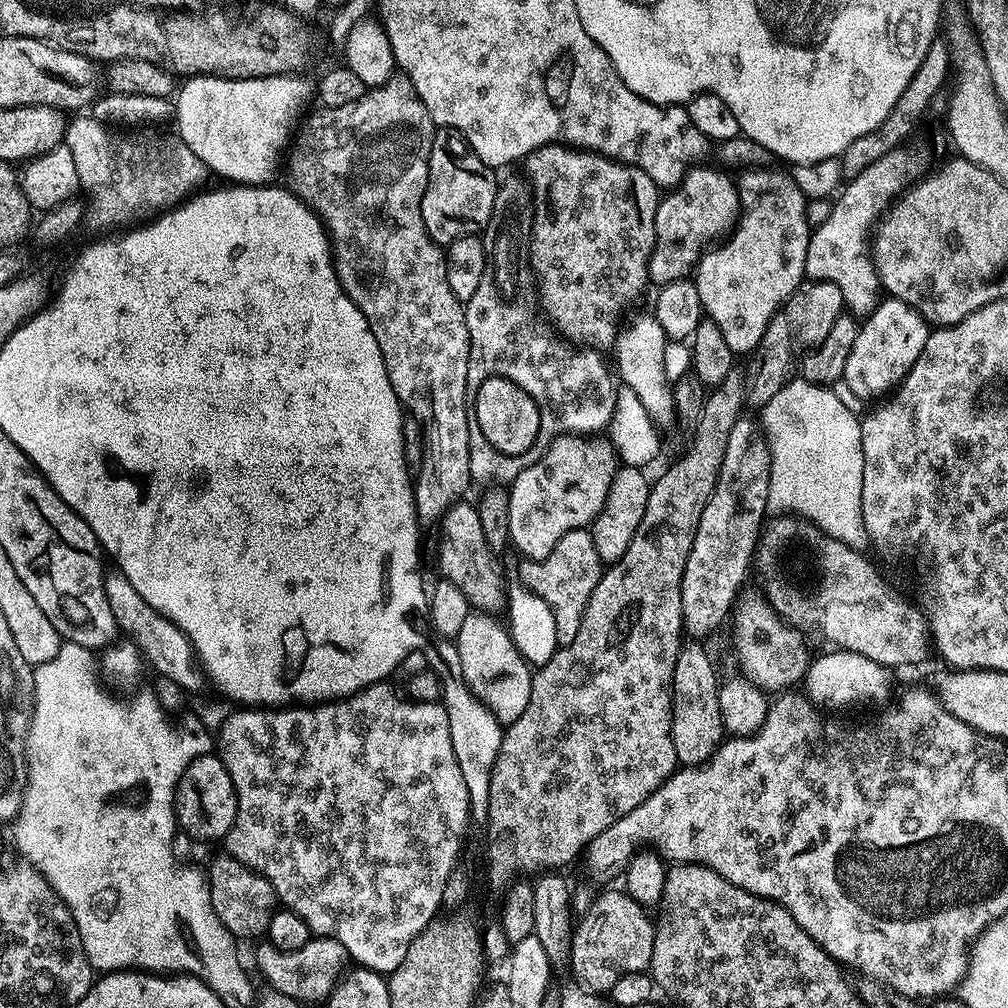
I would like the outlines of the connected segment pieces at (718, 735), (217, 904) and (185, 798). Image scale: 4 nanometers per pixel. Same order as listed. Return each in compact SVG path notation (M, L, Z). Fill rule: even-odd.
M688 642L681 647L678 654L678 662L674 662L674 678L672 679L672 741L674 742L674 754L677 761L684 766L697 766L705 764L725 739L724 716L718 706L718 679L716 680L716 668L712 665L710 657L704 653L703 643Z
M219 855L214 857L212 865L206 868L214 914L218 914L222 926L226 926L226 930L230 930L230 934L241 941L252 940L255 936L263 937L270 926L270 918L278 910L274 886L270 886L266 877L259 876L234 857Z
M209 754L194 758L190 766L182 774L176 787L176 822L181 833L193 836L196 840L223 841L228 835L230 826L234 826L234 818L238 810L234 782L222 766L219 755Z

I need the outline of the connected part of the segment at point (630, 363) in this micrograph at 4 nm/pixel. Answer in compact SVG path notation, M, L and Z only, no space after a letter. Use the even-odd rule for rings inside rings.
M648 314L648 316L640 316L637 318L636 321L633 322L632 325L625 327L623 331L621 331L620 335L616 339L616 347L614 349L614 355L616 355L616 368L615 371L618 373L620 371L620 376L624 379L624 384L626 387L629 388L631 395L637 400L638 402L642 402L642 406L646 406L646 414L652 420L652 423L656 425L657 429L665 430L664 428L668 428L671 424L674 424L676 420L676 402L672 397L672 384L670 383L670 373L664 369L664 363L666 362L666 346L670 343L667 336L664 335L664 331L662 330L662 326L658 326L658 322L656 321L655 315Z

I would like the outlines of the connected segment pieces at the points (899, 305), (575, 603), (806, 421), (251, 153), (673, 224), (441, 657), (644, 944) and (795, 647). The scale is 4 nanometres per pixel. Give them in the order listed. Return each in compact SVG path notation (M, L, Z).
M891 298L881 299L876 309L860 324L854 350L850 350L850 358L846 358L843 378L846 385L861 402L868 402L875 396L887 397L914 366L918 354L922 354L929 331L928 321L909 304Z
M588 528L570 530L541 560L519 561L519 581L549 606L554 614L557 642L559 645L574 642L578 626L582 626L582 614L594 586L598 586L602 575L602 562L598 550L594 550L594 538Z
M802 378L789 379L762 409L762 435L770 456L768 512L791 514L809 520L830 538L857 550L867 549L870 537L862 522L862 430L861 417L841 403L831 387L811 384Z
M201 74L183 81L184 84L179 85L178 91L174 96L174 121L176 120L175 131L178 133L182 142L186 142L186 146L190 146L190 150L194 150L194 154L198 154L198 158L202 158L202 162L208 168L209 173L225 176L225 181L231 182L236 186L268 186L273 183L272 180L276 176L276 167L281 167L282 157L285 155L286 149L289 147L290 141L293 139L294 133L297 131L298 125L301 123L302 117L305 115L304 107L311 100L314 100L314 84L300 74L289 74L287 76L263 76L262 78L250 78L249 80L225 80L223 76L209 76Z
M704 167L689 168L683 180L661 199L658 214L654 214L654 250L648 263L648 279L653 285L663 286L689 279L706 249L723 241L740 219L737 181L733 177L731 180L727 176L729 173L719 167Z
M442 638L435 646L427 647L429 669L439 676L441 681L441 703L450 721L450 740L454 747L454 756L465 779L469 813L473 821L485 821L489 812L489 782L493 764L501 748L503 727L472 691L465 686L458 650L453 641Z
M612 890L601 891L604 893L585 910L584 917L581 920L579 917L572 933L570 972L577 976L573 977L587 991L597 994L611 993L614 982L618 982L618 978L622 978L622 974L645 971L652 962L654 938L656 937L653 917L641 904L634 902L634 898L630 898L627 892L623 890L617 890L617 892L608 891Z
M747 588L737 595L730 611L732 648L736 651L739 675L765 694L780 694L791 689L791 684L799 685L808 674L810 655L805 633L779 616L763 591Z

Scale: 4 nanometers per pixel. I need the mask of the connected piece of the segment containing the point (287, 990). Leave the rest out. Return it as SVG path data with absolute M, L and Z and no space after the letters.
M329 936L313 938L306 942L306 946L302 946L302 950L293 952L279 952L273 944L261 944L256 952L256 964L268 979L267 983L305 1005L316 1004L319 1000L320 1003L327 1001L350 964L348 951L342 946L342 942L332 940Z

